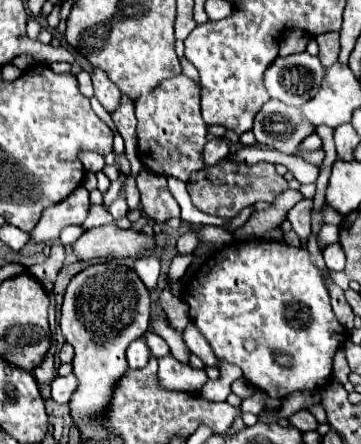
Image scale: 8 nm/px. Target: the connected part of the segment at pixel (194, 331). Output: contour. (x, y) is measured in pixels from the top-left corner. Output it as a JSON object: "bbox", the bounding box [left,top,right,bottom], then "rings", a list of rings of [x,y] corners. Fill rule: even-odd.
{"bbox":[183,321,217,366],"rings":[[[191,321],[184,330],[183,339],[189,350],[197,355],[206,366],[217,366],[217,358],[210,345]]]}

